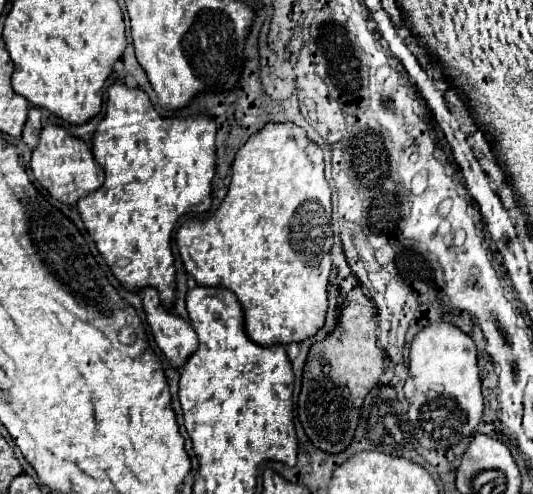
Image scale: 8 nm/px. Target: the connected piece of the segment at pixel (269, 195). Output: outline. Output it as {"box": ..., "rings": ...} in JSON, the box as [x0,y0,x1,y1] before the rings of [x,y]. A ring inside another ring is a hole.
{"box":[176,122,334,346],"rings":[[[268,122],[268,124],[264,124],[264,128],[260,128],[256,134],[252,134],[248,138],[248,142],[238,150],[236,158],[232,162],[232,180],[230,180],[230,186],[228,186],[228,194],[224,196],[224,200],[220,202],[216,212],[203,218],[186,217],[177,228],[176,244],[186,272],[192,274],[198,284],[202,284],[202,286],[224,286],[238,296],[238,300],[242,304],[242,310],[244,310],[246,332],[256,344],[264,344],[264,346],[290,344],[290,342],[300,342],[300,340],[316,334],[316,330],[324,324],[324,314],[326,314],[326,308],[328,308],[326,286],[328,286],[328,274],[330,274],[330,268],[332,268],[330,248],[334,244],[332,228],[330,228],[330,216],[332,216],[330,186],[324,180],[322,148],[316,142],[312,142],[306,136],[306,130],[296,126],[294,122]]]}

